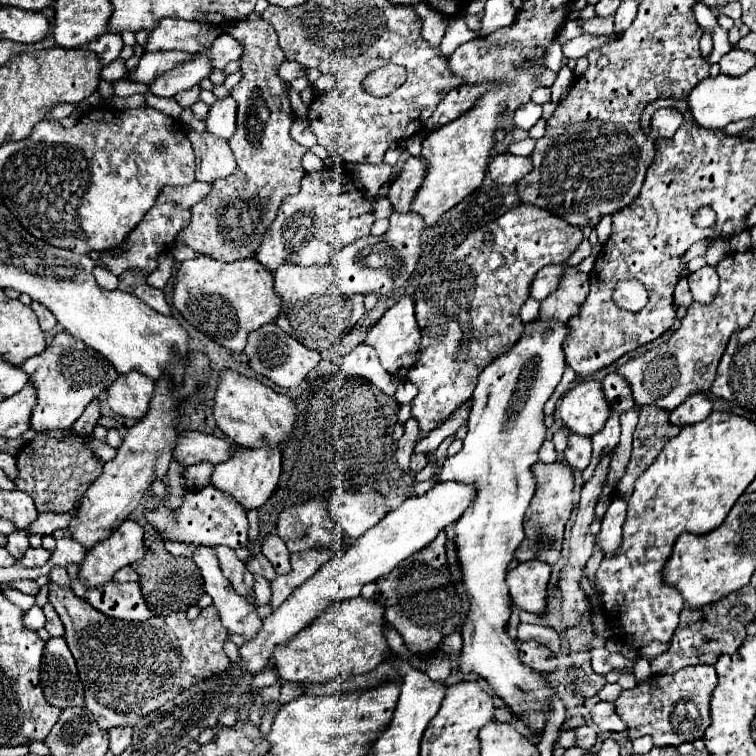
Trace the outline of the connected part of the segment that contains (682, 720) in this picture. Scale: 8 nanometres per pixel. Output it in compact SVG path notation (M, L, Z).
M687 666L675 674L655 674L647 682L639 682L633 690L623 690L615 700L615 712L627 724L629 738L649 734L655 746L679 746L683 742L695 742L707 730L709 716L709 698L717 684L717 674L713 666Z

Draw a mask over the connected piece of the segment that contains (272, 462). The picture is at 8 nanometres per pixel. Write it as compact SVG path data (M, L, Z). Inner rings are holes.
M271 444L271 446L241 446L239 450L233 452L233 456L221 464L215 464L211 484L221 488L223 492L231 494L235 500L239 500L245 510L253 510L263 506L269 496L273 494L281 474L281 444Z

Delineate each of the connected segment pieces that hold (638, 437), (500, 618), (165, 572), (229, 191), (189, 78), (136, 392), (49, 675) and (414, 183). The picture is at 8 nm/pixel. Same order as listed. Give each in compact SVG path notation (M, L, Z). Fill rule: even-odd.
M643 406L639 412L639 424L633 434L633 452L631 460L615 486L615 496L621 500L629 500L633 492L635 478L657 458L661 452L665 438L673 438L681 432L681 426L669 422L669 412L657 406Z
M535 318L525 324L521 338L509 352L497 356L483 368L473 392L469 432L463 440L463 450L449 456L439 472L439 480L457 480L477 486L477 500L473 500L455 524L459 564L463 568L465 588L471 596L471 610L461 628L463 650L459 668L489 680L493 692L507 702L509 710L519 718L529 718L527 728L539 732L543 732L547 722L547 696L555 694L555 690L543 682L543 674L521 664L515 640L505 634L511 614L505 572L515 548L525 538L523 518L535 492L531 464L539 460L537 450L545 440L543 406L563 376L563 342L569 334L569 326L559 320Z
M149 524L145 526L145 556L131 564L139 574L139 586L143 590L143 598L153 614L175 612L175 610L187 610L191 604L197 604L203 590L203 580L197 564L191 558L185 556L173 556L165 550L161 536Z
M237 20L225 26L225 32L243 44L243 56L239 60L243 78L231 90L231 98L237 102L237 130L229 140L229 146L237 158L237 168L231 176L213 182L211 192L191 208L191 224L185 230L181 230L177 240L183 240L197 254L219 256L219 260L239 260L249 258L257 252L265 230L269 228L277 214L281 200L289 194L299 192L301 178L305 176L305 170L301 166L305 148L297 144L291 136L291 126L295 118L289 102L289 86L279 78L279 66L287 58L277 42L277 32L265 20Z
M201 52L201 54L195 54L193 60L187 60L187 62L181 62L177 64L175 68L171 68L169 72L165 72L165 76L159 76L151 86L149 90L157 96L165 96L165 98L171 98L175 96L177 92L181 90L189 90L191 86L199 84L201 78L209 76L213 64L211 64L211 58Z
M133 370L129 374L121 374L107 388L107 402L115 414L141 420L149 412L153 390L155 382L149 380L145 374Z
M49 638L43 650L43 662L41 662L41 688L45 692L45 698L49 704L65 710L69 706L83 706L83 686L77 674L77 666L73 660L73 654L67 648L65 638Z
M411 156L405 162L399 178L391 184L389 194L387 194L387 198L393 204L393 210L397 210L397 212L411 210L411 204L423 184L425 176L427 176L427 162L421 156Z

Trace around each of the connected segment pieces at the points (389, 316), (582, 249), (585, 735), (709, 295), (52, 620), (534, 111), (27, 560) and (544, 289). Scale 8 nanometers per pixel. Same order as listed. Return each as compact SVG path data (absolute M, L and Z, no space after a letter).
M401 296L401 300L393 304L379 318L375 326L369 328L365 342L377 350L379 362L387 372L397 374L399 370L407 370L409 366L413 366L417 362L417 352L419 352L419 342L421 342L421 332L415 322L415 300L411 296Z
M583 240L583 242L577 246L577 250L571 254L571 258L569 258L567 262L573 264L573 266L577 266L583 258L589 256L589 252L591 252L591 242L589 242L589 240Z
M583 724L583 726L575 728L573 732L575 732L575 736L577 736L575 746L579 746L579 748L591 748L591 746L597 742L597 732L595 732L593 726L589 726L589 724Z
M703 266L701 270L689 274L687 280L689 280L693 300L697 300L701 304L707 304L717 294L719 276L717 276L717 270L713 266Z
M45 604L45 606L43 606L43 612L45 612L45 618L47 618L45 630L47 630L51 636L63 636L63 632L65 632L65 630L63 630L63 624L61 624L57 612L53 610L53 606L51 606L51 604Z
M527 102L525 106L519 106L513 112L515 128L521 128L521 130L529 130L539 118L541 118L541 106L533 104L533 102Z
M29 548L21 560L17 560L19 566L25 566L25 568L35 568L35 566L43 566L47 560L49 560L49 552L45 548Z
M545 266L537 272L533 284L531 284L531 298L535 298L537 302L545 300L549 296L549 292L553 292L553 288L557 288L557 280L561 276L561 266Z

